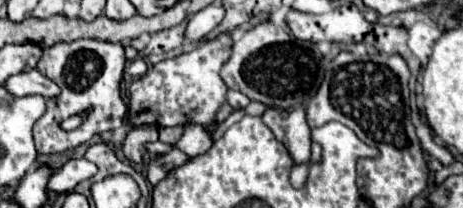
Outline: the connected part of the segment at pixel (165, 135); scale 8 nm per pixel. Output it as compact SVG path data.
M171 126L171 128L159 128L159 140L161 142L177 142L183 134L183 126Z

